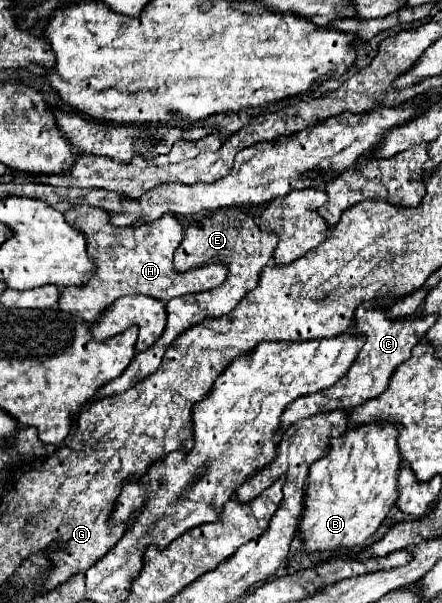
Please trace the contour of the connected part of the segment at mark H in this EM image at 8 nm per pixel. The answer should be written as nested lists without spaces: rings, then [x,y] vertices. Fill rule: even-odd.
[[[78,207],[64,211],[64,219],[78,225],[86,237],[86,251],[96,259],[96,275],[86,283],[86,287],[64,287],[58,299],[62,311],[68,311],[88,323],[102,315],[102,311],[124,295],[142,293],[160,301],[170,301],[188,293],[200,293],[218,287],[226,279],[224,265],[208,265],[194,269],[190,273],[176,273],[172,265],[172,255],[180,245],[180,223],[174,215],[164,215],[158,221],[140,227],[112,227],[106,211],[96,207]]]

